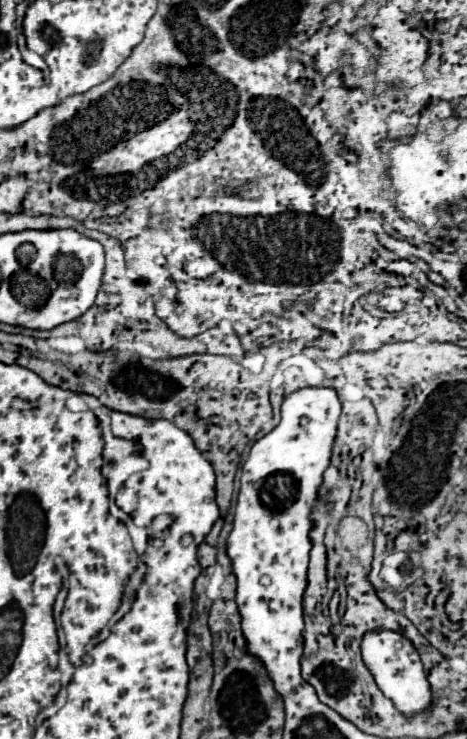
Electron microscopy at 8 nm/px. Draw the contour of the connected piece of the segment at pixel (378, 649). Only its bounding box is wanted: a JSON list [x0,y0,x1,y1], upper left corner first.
[362,630,432,718]

